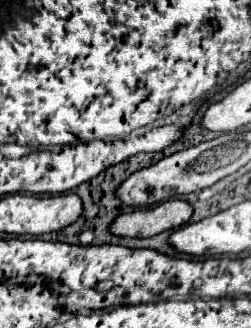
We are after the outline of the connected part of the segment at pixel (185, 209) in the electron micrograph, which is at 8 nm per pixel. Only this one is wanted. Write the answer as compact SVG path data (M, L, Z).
M170 199L158 203L152 209L136 209L130 213L122 213L110 229L114 235L120 237L152 237L162 231L186 225L192 213L194 209L188 201Z

